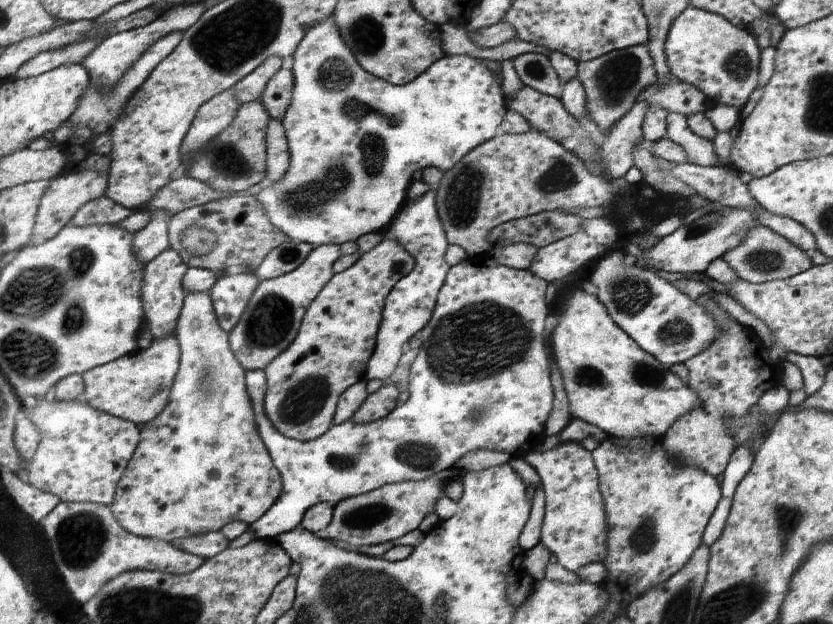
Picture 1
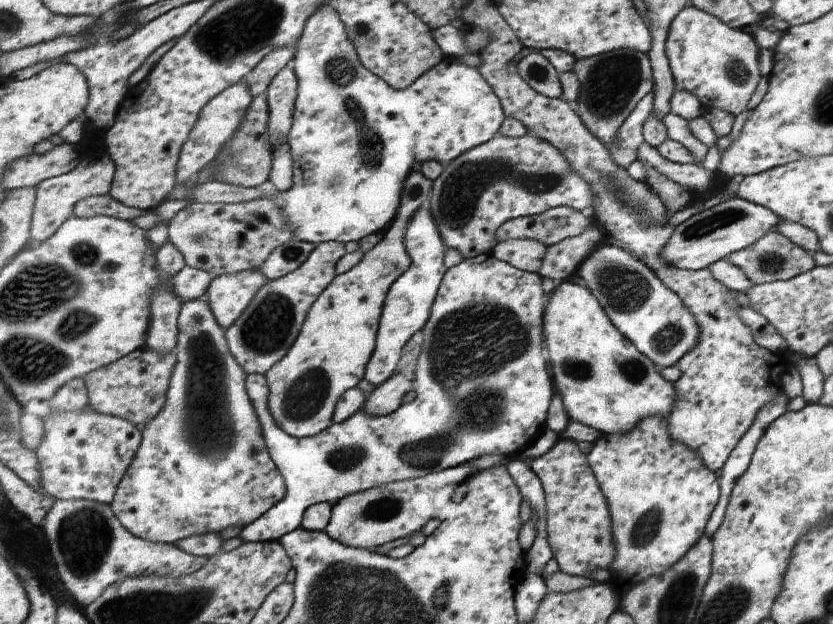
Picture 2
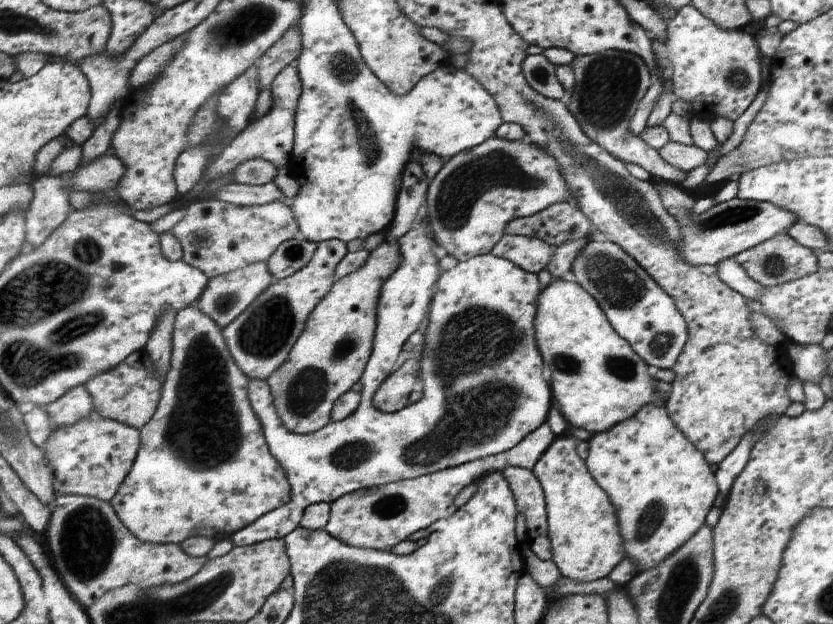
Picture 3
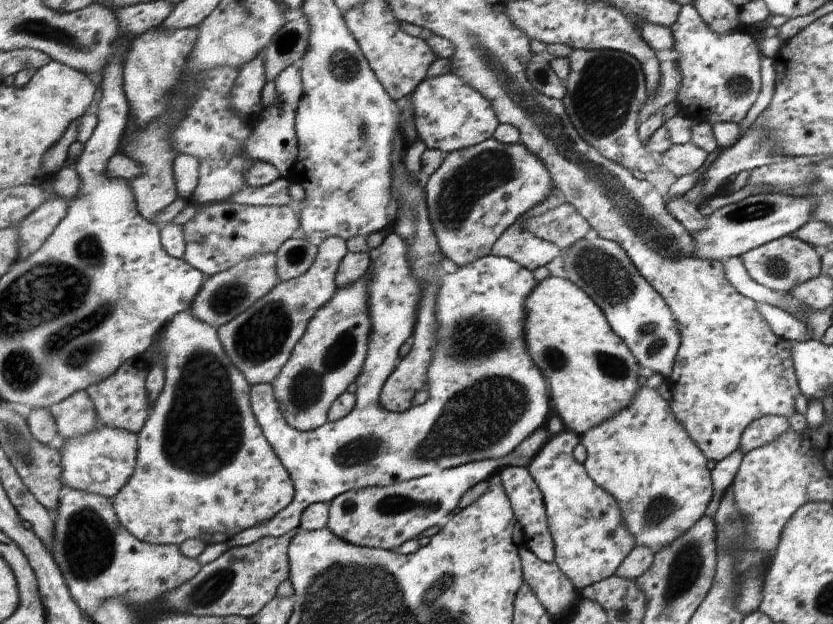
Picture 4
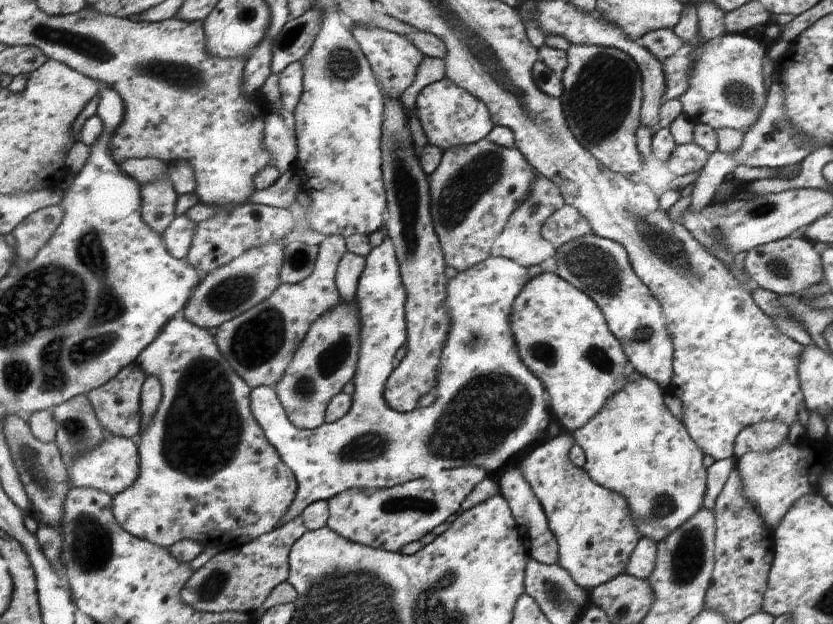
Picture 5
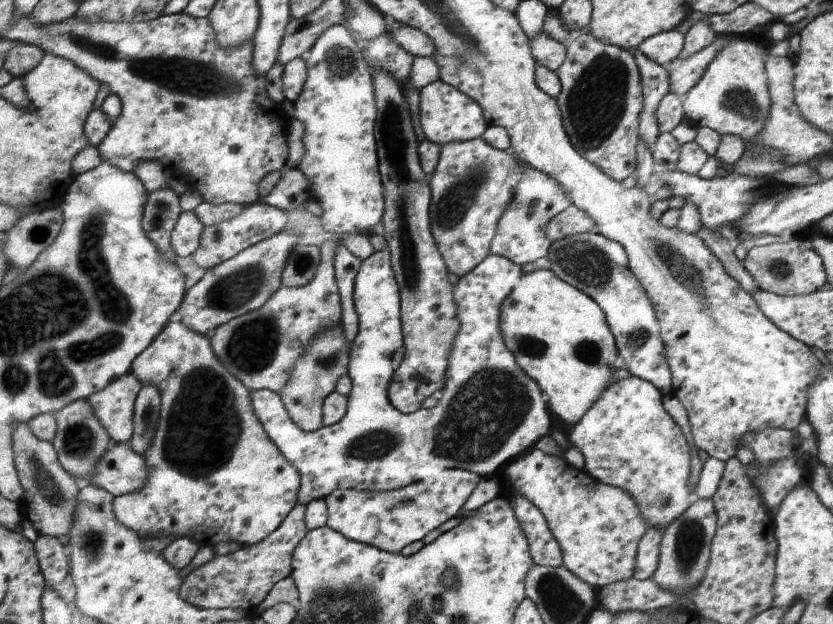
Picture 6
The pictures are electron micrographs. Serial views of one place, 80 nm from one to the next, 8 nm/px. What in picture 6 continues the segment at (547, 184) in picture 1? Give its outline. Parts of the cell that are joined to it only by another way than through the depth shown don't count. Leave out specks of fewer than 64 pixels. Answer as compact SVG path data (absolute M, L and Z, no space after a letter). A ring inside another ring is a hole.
M482 137L467 141L447 142L441 146L439 161L431 174L431 203L429 206L430 230L438 252L446 263L448 272L464 276L472 272L486 256L496 234L496 227L508 203L512 200L512 187L519 171L520 162L516 156L495 149Z

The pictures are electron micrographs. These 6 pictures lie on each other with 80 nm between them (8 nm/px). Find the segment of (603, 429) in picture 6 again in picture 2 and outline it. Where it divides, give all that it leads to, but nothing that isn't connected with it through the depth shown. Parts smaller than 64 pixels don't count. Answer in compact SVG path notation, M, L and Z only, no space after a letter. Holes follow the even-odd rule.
M658 415L645 416L640 422L631 428L631 431L623 433L610 433L602 435L592 446L592 450L587 454L588 464L600 485L603 495L608 503L608 510L610 518L612 519L613 541L615 542L616 554L614 555L613 563L609 566L612 572L616 572L620 586L617 586L620 590L622 587L628 588L628 590L635 587L635 584L642 582L652 575L661 575L664 571L668 570L677 560L680 560L682 556L688 552L689 548L692 548L693 544L697 543L697 540L705 533L705 526L708 522L709 516L712 514L716 503L720 496L720 487L718 478L714 473L704 464L704 461L697 455L696 451L685 446L685 444L678 443L669 435L667 418L661 419Z

